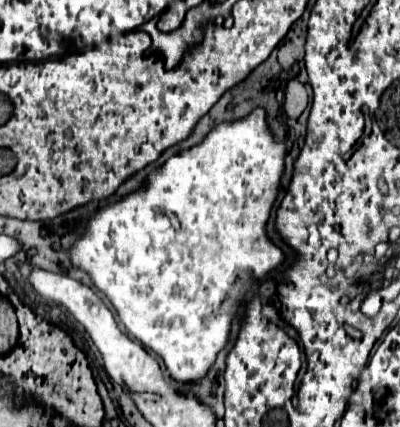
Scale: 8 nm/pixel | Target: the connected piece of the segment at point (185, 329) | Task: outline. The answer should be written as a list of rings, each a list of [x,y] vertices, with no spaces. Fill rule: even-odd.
[[[254,108],[248,116],[238,118],[238,120],[220,122],[204,136],[204,140],[200,144],[192,146],[190,150],[186,150],[182,154],[174,154],[162,166],[154,168],[138,190],[126,194],[124,198],[120,198],[114,204],[106,204],[104,208],[98,208],[90,216],[84,234],[80,234],[74,240],[72,248],[70,248],[70,262],[72,262],[72,266],[78,268],[78,270],[84,270],[92,278],[94,286],[100,292],[104,292],[106,298],[114,304],[114,308],[118,312],[118,318],[126,326],[128,335],[143,346],[146,346],[146,348],[154,350],[164,360],[170,378],[176,380],[176,382],[182,382],[182,384],[192,382],[192,384],[196,384],[196,382],[204,380],[208,376],[208,370],[214,366],[216,356],[226,348],[234,316],[228,316],[224,312],[224,304],[226,304],[226,298],[228,298],[230,290],[236,286],[236,282],[240,278],[240,272],[254,274],[256,278],[264,278],[268,272],[276,270],[284,262],[284,258],[286,258],[284,252],[274,242],[270,242],[268,236],[266,236],[266,222],[268,222],[272,206],[274,206],[274,202],[278,198],[280,182],[282,182],[282,176],[284,176],[284,158],[286,158],[286,142],[278,140],[276,134],[272,132],[272,128],[268,124],[268,114],[266,114],[264,108]]]

